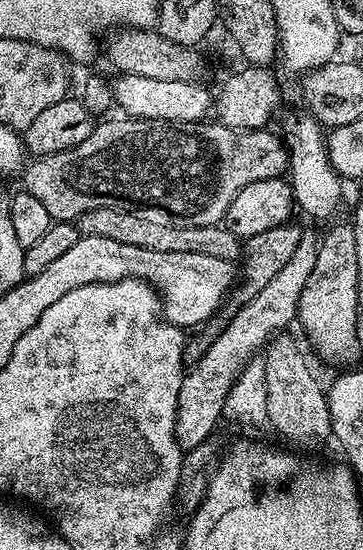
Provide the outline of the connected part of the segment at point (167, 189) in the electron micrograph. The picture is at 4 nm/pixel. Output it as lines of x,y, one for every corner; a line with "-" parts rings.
117,118
102,121
107,123
99,122
94,132
80,141
80,145
55,155
37,156
34,164
31,162
25,168
21,186
43,203
51,220
77,221
81,215
97,207
129,205
159,207
175,219
192,225
221,224
228,213
228,205
236,201
236,193
240,193
240,189
252,185
252,181
285,176
290,165
287,144
283,140
281,143
270,129
240,131
217,121
165,123
151,119

